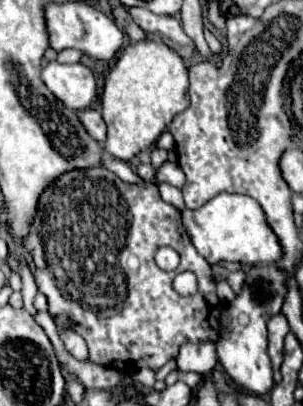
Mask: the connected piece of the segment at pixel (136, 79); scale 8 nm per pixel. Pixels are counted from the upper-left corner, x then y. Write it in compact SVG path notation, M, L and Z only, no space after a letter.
M143 39L125 47L111 69L101 97L103 119L107 121L105 151L121 161L131 161L139 151L157 143L177 113L189 107L187 65L163 41Z

